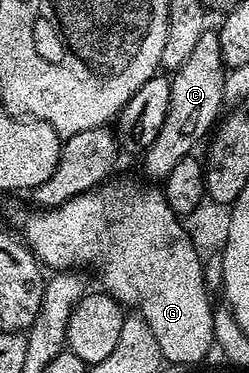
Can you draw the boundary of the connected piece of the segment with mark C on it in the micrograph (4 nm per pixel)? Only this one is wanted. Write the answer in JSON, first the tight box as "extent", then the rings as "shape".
{"extent":[143,29,228,180],"shape":[[[214,29],[203,31],[201,40],[193,47],[189,60],[181,64],[179,70],[170,75],[171,92],[169,94],[169,112],[165,116],[165,124],[157,132],[153,144],[147,147],[143,158],[143,170],[148,174],[148,179],[165,180],[173,168],[183,158],[192,153],[191,150],[199,141],[206,139],[212,133],[213,127],[220,121],[221,111],[225,103],[225,76],[228,67],[223,64],[219,35]]]}

